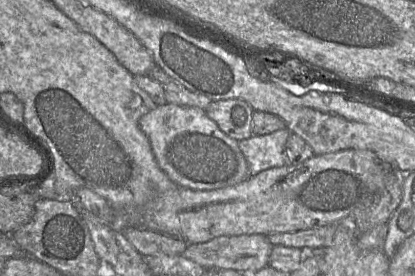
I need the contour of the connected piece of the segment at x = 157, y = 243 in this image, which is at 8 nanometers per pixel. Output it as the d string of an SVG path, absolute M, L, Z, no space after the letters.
M126 227L123 231L128 242L143 257L182 255L188 244L177 237L142 227Z

